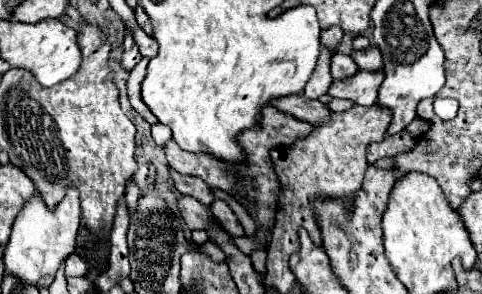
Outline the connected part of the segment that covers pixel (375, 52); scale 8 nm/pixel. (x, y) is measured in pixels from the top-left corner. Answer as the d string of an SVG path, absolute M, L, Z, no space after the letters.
M370 46L370 48L366 48L366 50L362 50L362 52L352 52L352 58L354 58L354 62L362 68L362 70L366 70L366 72L378 72L378 70L382 70L384 68L384 62L382 62L382 54L380 54L380 50L376 48L376 46Z

